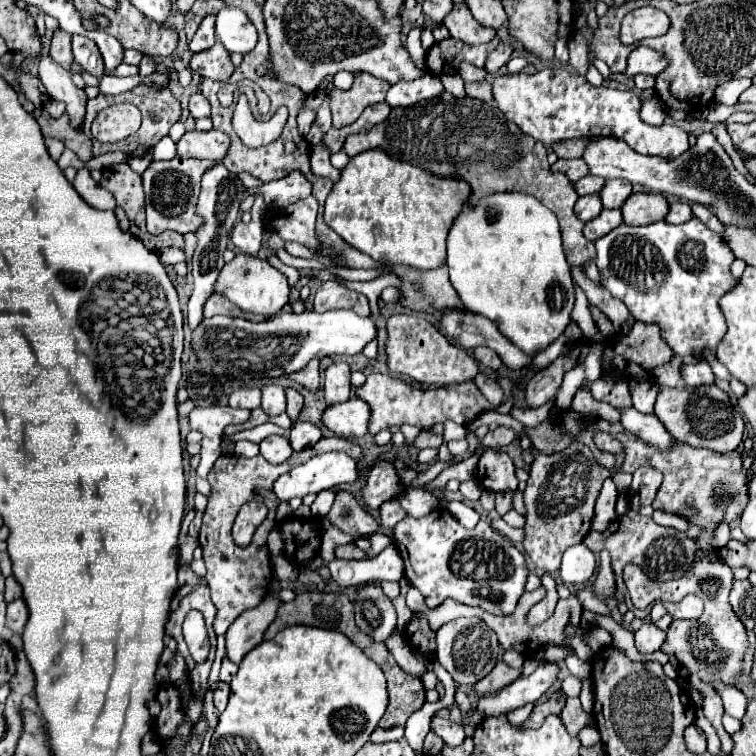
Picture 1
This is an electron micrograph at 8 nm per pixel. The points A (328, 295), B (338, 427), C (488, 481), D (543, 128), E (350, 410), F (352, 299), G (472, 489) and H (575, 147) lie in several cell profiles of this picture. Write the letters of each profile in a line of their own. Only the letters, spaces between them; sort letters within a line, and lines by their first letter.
A F
B E
C
D
G
H

